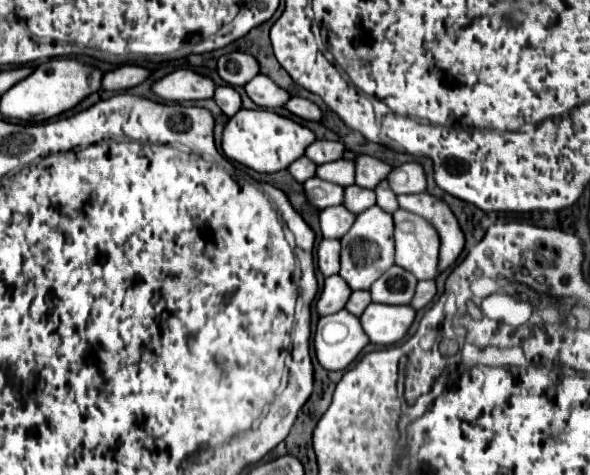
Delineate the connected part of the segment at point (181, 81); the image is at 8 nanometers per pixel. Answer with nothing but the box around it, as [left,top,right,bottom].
[154,69,214,101]

